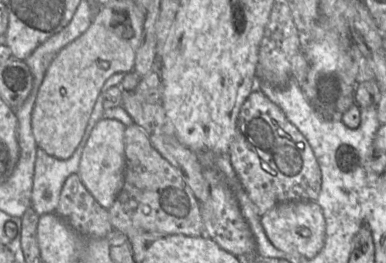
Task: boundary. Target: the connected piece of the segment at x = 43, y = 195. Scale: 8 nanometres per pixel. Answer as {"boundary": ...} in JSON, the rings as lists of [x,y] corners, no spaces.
{"boundary":[[[106,91],[100,92],[83,138],[70,158],[57,159],[48,155],[44,150],[37,149],[30,204],[39,216],[55,212],[65,180],[68,176],[78,173],[84,146],[93,127],[103,117],[103,101]]]}

